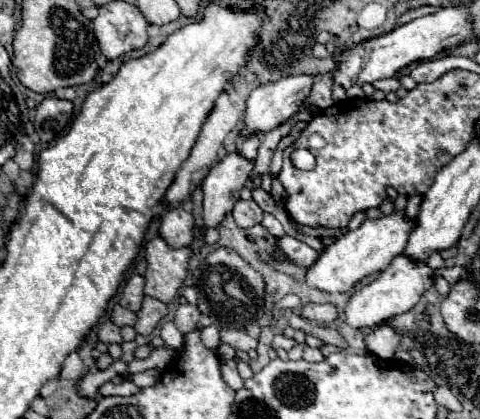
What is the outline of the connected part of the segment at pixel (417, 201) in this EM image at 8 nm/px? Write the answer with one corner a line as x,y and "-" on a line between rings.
421,193
411,195
411,197
409,197
409,201
407,201
407,207
405,207
405,213
407,213
407,215
413,219
413,217
419,213
421,203
423,203
423,195
421,195

